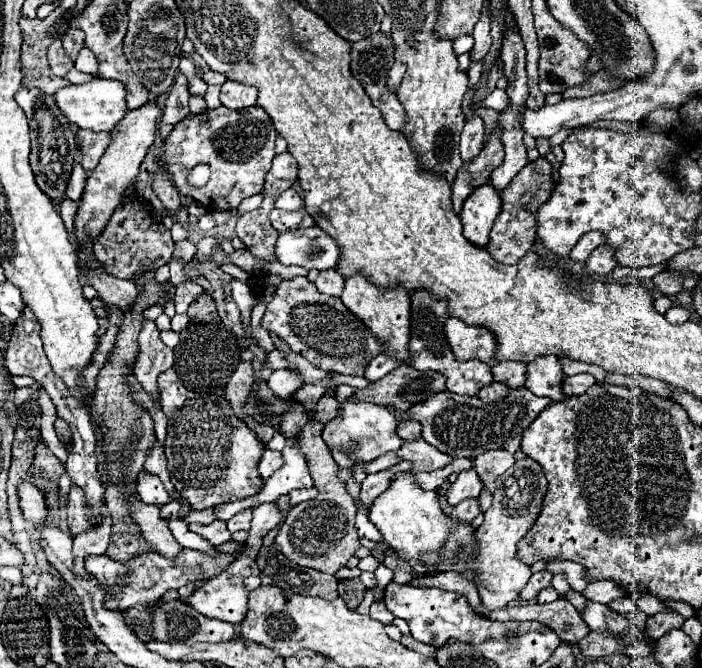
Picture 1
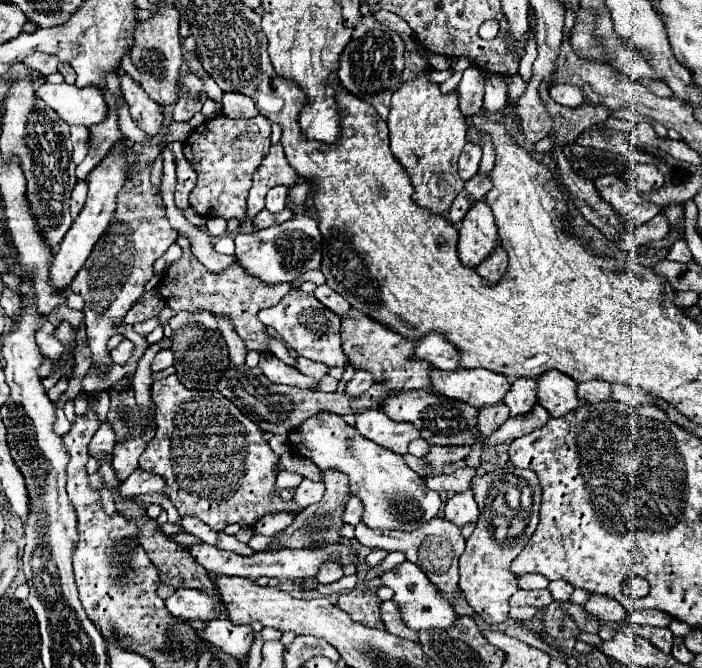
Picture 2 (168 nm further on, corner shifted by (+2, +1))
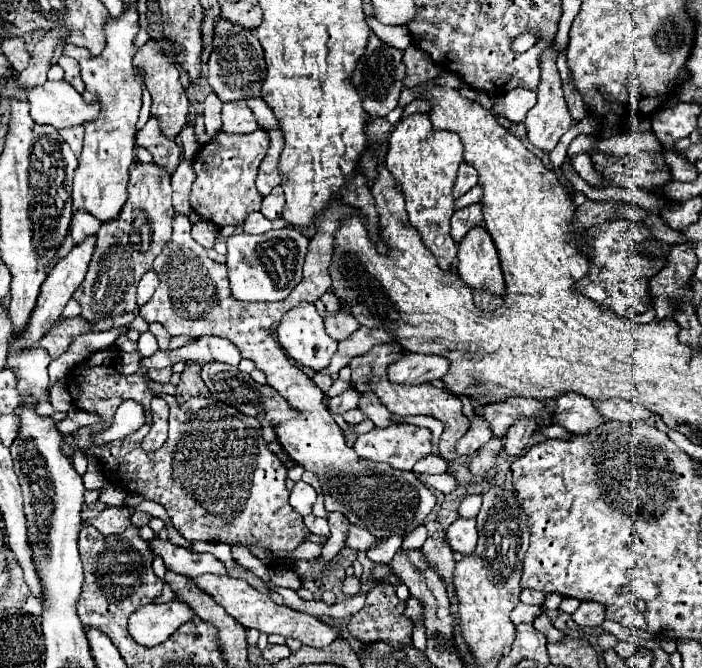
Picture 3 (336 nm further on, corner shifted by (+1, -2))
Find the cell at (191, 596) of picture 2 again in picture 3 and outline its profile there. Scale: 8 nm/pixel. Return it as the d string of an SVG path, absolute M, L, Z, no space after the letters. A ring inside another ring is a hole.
M182 600L150 604L138 608L130 616L128 630L136 642L142 642L142 646L156 646L158 642L164 642L170 634L174 634L174 630L190 618L194 618L194 610Z

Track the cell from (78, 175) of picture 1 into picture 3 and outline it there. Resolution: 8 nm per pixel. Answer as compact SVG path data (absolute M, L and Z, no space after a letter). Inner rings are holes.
M76 210L76 212L74 212L74 218L72 218L72 224L70 224L70 236L72 236L72 240L78 244L78 242L82 242L86 236L96 234L98 228L100 228L100 222L98 222L92 214L88 214L88 212L84 212L84 210Z

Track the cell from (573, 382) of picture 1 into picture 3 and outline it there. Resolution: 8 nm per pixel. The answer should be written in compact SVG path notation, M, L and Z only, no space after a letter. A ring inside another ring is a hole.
M622 398L596 400L594 406L608 420L620 420L620 422L632 422L632 424L640 420L650 420L650 412L642 404L634 404Z

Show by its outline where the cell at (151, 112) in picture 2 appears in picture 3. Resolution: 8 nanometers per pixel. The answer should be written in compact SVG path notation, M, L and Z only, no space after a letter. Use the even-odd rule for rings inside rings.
M154 116L148 118L144 128L140 128L136 132L136 144L150 150L150 154L154 156L154 162L158 166L162 166L170 172L176 170L176 166L180 162L180 148L170 136L162 134L158 118L154 118Z

